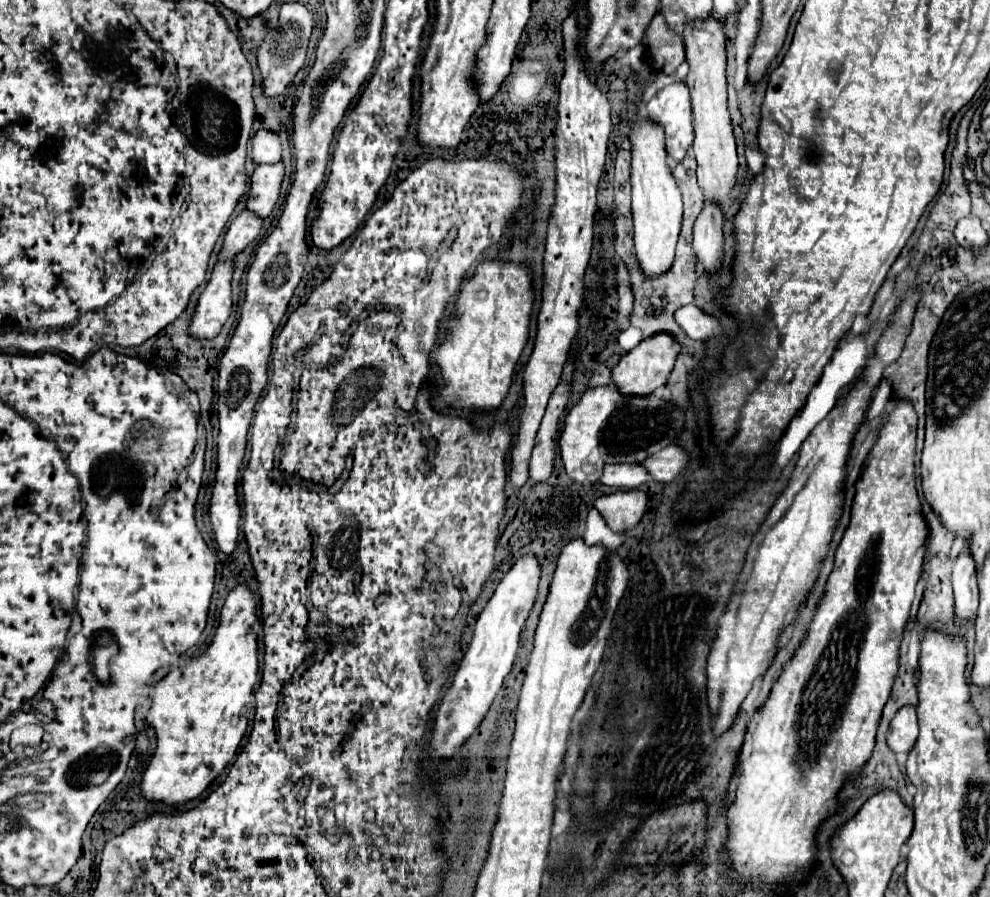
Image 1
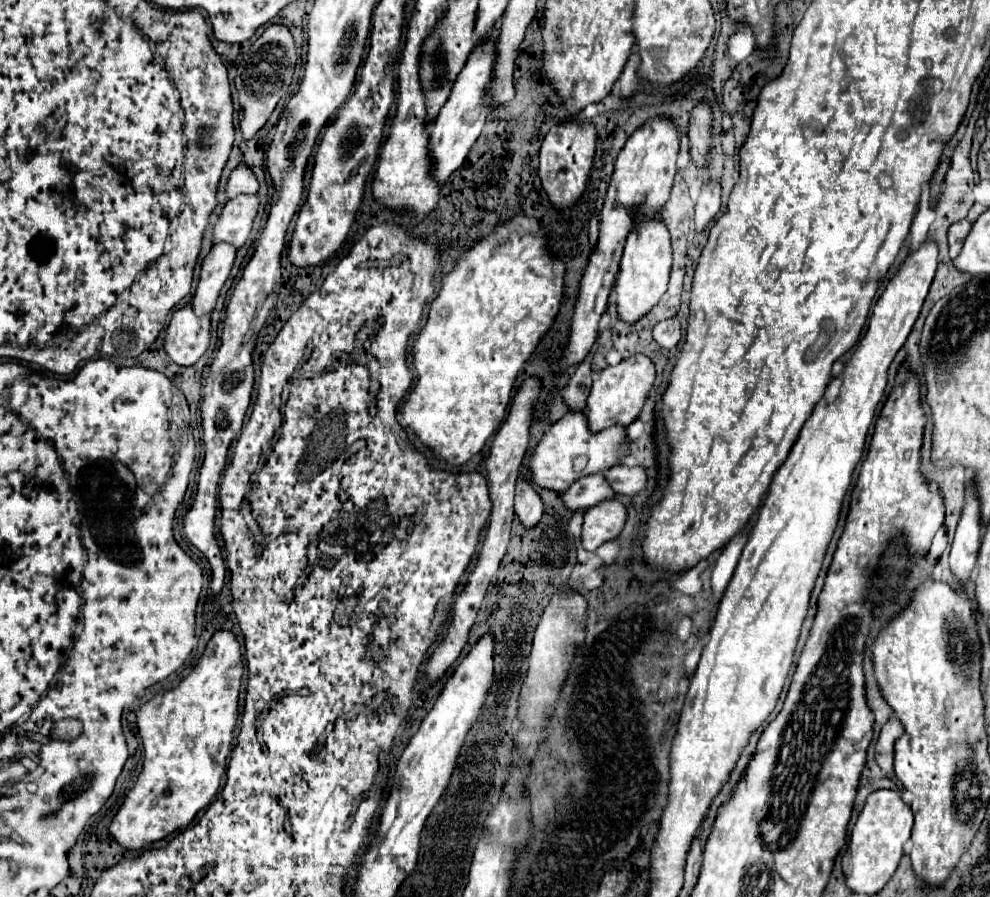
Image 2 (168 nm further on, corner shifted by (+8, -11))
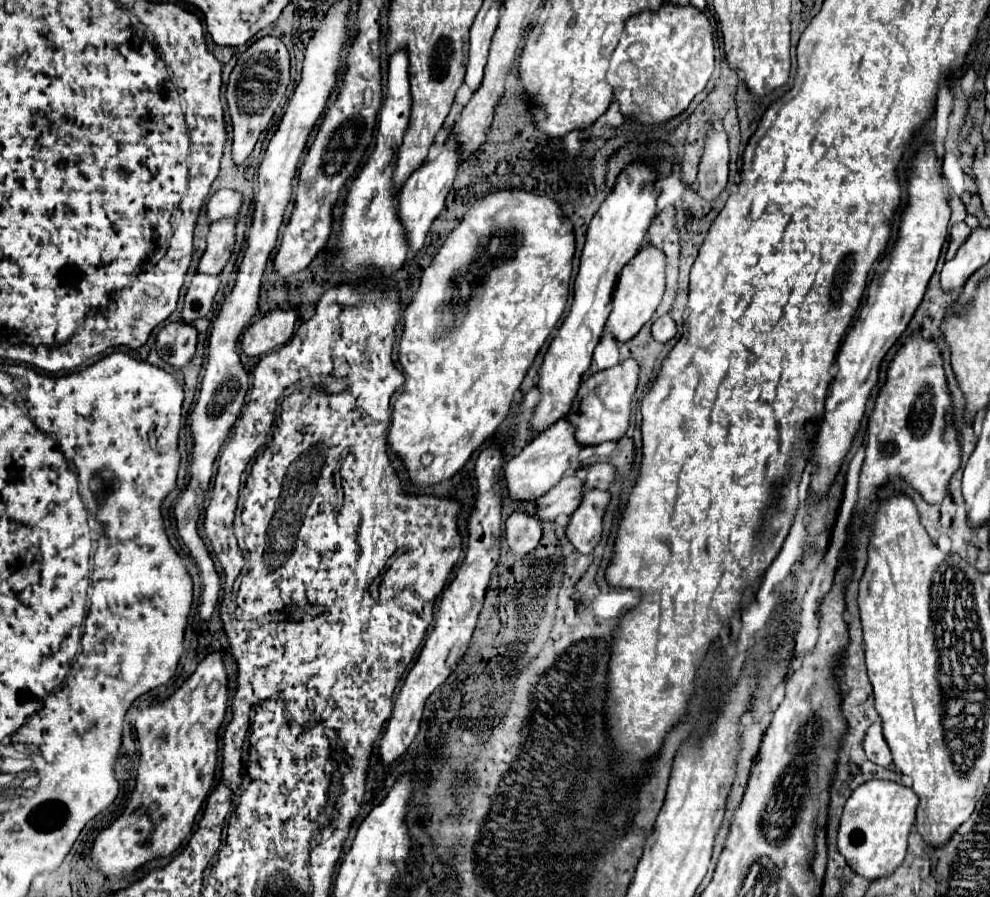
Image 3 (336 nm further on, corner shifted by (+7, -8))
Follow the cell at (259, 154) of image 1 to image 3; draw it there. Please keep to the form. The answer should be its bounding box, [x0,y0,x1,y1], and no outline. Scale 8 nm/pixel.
[207,188,243,222]

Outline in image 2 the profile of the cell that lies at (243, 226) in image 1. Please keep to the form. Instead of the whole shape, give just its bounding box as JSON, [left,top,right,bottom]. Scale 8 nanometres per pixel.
[192,243,236,315]

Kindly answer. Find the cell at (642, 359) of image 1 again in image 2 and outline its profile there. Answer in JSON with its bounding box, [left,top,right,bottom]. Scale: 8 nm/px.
[586,355,656,433]

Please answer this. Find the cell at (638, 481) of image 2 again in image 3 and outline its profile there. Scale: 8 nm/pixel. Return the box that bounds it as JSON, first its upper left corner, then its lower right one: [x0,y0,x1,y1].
[585,462,617,490]

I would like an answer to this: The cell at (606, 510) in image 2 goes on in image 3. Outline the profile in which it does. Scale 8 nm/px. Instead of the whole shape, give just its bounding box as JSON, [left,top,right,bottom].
[567,490,611,554]

